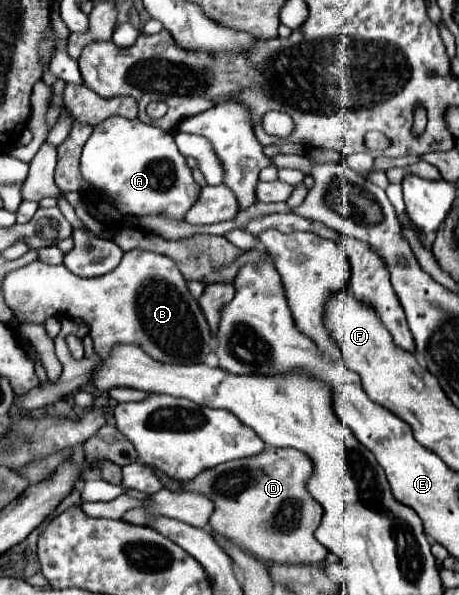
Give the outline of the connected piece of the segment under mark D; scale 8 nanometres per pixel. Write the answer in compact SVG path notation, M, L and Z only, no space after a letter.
M267 448L257 456L225 462L221 466L215 466L213 470L203 470L197 478L193 478L191 482L185 482L183 490L207 494L207 498L215 504L215 510L207 522L207 528L231 540L233 544L241 546L257 560L263 560L269 564L319 564L325 560L327 548L321 546L313 536L313 532L317 530L323 518L323 508L307 492L305 484L311 472L313 472L311 458L301 454L299 450Z

